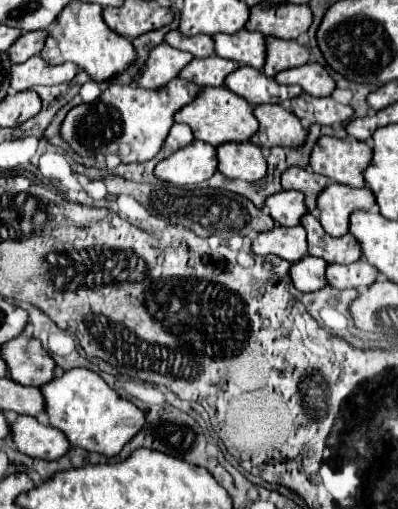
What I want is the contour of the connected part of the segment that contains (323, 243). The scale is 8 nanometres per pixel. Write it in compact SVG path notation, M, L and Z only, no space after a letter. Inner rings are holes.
M306 213L300 225L308 233L308 253L310 255L322 257L326 263L342 263L342 265L354 263L362 257L360 245L350 233L346 233L344 237L332 237L324 233L322 225L312 213Z

